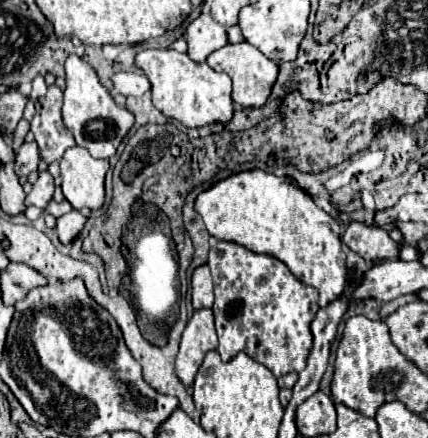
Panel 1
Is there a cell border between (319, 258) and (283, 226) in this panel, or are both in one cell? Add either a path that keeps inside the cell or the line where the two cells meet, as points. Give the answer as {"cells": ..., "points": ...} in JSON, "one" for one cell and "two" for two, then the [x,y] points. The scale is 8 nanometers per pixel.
{"cells":"one","points":[[298,237]]}

